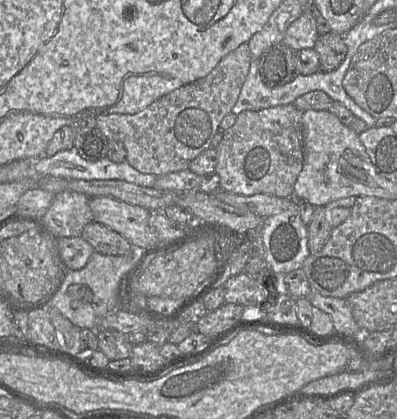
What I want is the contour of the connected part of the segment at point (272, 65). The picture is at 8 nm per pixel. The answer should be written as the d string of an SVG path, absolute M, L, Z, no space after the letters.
M284 42L266 49L258 59L258 74L262 83L276 88L292 82L298 75L298 53Z

